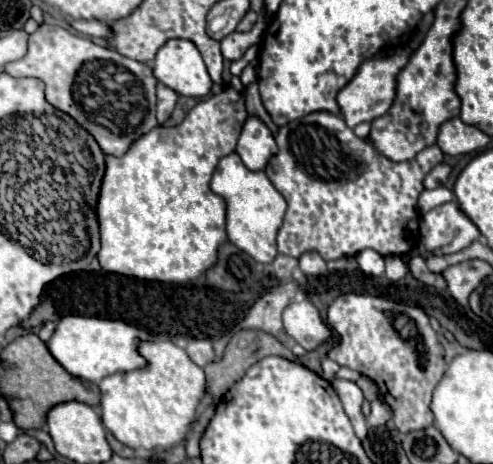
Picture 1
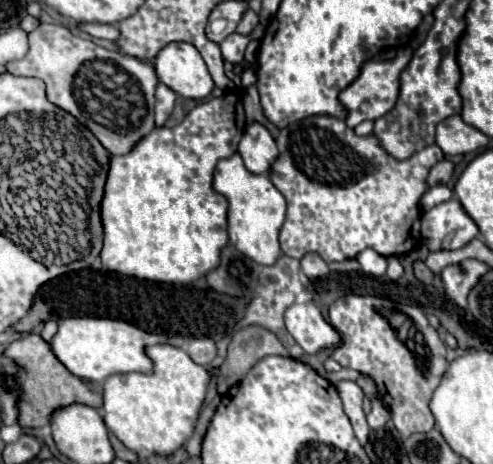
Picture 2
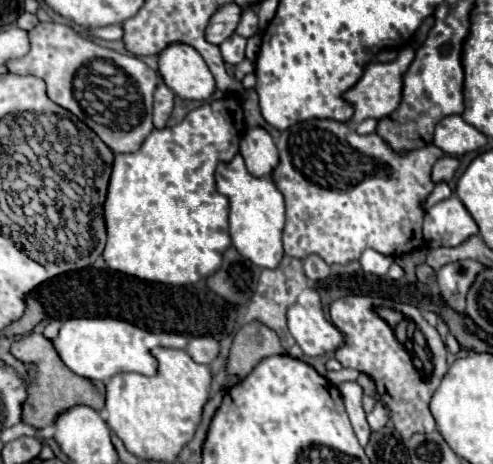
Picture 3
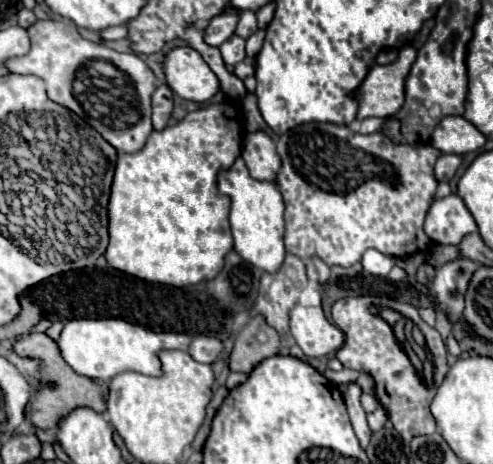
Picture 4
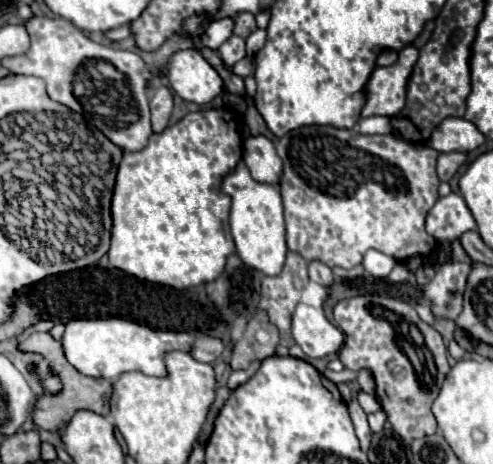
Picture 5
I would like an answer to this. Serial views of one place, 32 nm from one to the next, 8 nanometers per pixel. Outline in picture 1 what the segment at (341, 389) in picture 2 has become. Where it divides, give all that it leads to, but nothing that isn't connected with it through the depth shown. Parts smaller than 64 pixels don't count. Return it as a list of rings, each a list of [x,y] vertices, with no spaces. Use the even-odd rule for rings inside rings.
[[[336,378],[332,382],[332,386],[334,386],[334,390],[336,390],[336,394],[338,394],[338,398],[340,398],[342,406],[344,406],[344,412],[348,414],[348,418],[350,418],[354,430],[356,430],[356,436],[362,440],[366,436],[366,430],[368,430],[366,420],[364,420],[364,416],[360,412],[360,406],[364,402],[362,390],[354,382],[340,380],[340,378]]]

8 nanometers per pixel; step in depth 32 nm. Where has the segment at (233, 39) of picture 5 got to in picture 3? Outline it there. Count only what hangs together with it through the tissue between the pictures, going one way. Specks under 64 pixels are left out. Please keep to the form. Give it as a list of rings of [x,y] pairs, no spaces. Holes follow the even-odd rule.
[[[232,34],[228,40],[224,40],[220,44],[220,52],[222,52],[222,58],[228,62],[228,64],[240,64],[244,60],[244,48],[246,48],[246,38],[240,36],[240,34]]]

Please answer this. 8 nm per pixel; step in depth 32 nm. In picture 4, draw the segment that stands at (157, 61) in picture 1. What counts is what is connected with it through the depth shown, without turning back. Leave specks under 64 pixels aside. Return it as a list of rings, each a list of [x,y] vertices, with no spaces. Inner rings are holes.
[[[176,46],[166,52],[162,68],[166,84],[184,100],[206,102],[218,92],[214,72],[190,46]]]

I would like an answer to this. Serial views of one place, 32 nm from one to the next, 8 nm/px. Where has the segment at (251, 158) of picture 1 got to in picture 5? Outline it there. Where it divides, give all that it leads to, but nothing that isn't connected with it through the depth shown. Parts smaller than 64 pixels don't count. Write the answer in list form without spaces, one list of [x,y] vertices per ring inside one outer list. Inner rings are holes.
[[[248,136],[244,142],[244,162],[254,180],[266,184],[278,184],[282,176],[282,160],[276,154],[272,140],[266,136]]]

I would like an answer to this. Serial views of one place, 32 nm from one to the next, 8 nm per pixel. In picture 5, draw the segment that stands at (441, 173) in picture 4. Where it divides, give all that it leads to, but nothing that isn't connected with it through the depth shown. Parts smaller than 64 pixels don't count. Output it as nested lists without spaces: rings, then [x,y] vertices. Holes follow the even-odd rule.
[[[448,152],[448,154],[440,154],[438,156],[438,166],[436,166],[436,172],[438,172],[438,178],[444,178],[444,182],[448,182],[458,166],[466,160],[466,154],[462,152]]]

